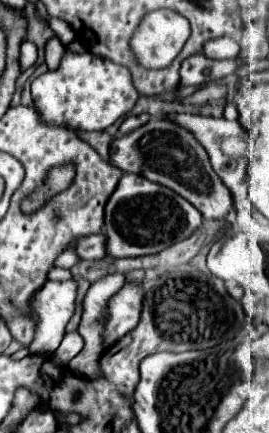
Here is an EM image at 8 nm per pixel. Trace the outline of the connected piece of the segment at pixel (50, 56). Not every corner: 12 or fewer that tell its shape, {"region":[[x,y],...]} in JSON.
{"region":[[58,37],[45,47],[45,63],[49,70],[58,68],[65,52]]}

